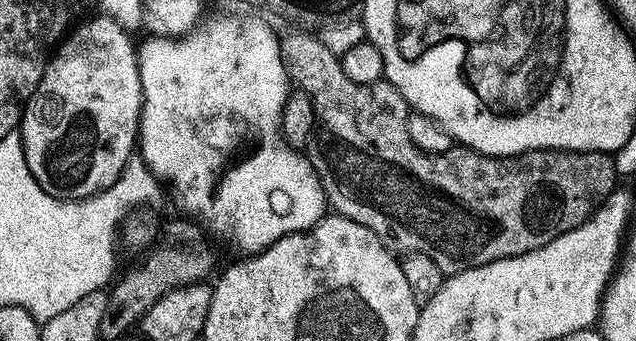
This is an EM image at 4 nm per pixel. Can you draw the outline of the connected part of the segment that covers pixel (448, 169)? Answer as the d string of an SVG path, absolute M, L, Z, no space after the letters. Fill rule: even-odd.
M292 32L279 43L279 57L284 61L284 73L288 76L288 81L299 93L305 95L312 105L312 113L315 116L323 116L324 122L332 126L332 130L337 130L339 134L344 134L352 146L360 146L360 186L325 186L323 188L325 203L329 209L336 214L355 223L362 224L363 227L370 228L372 232L392 253L407 256L410 254L426 255L432 260L439 270L446 276L460 274L471 267L478 267L482 263L492 263L498 259L508 259L530 252L534 248L542 248L542 244L550 244L562 232L574 228L585 221L589 214L612 193L617 185L618 175L613 159L609 155L599 152L586 152L585 154L575 154L573 150L535 150L525 154L516 154L512 158L491 158L485 154L478 154L467 148L453 148L444 154L423 154L416 145L408 139L408 133L404 131L406 121L406 103L404 97L392 87L386 80L375 82L374 84L354 84L350 76L340 67L340 60L337 54L330 52L326 44L322 44L319 37L312 32Z

